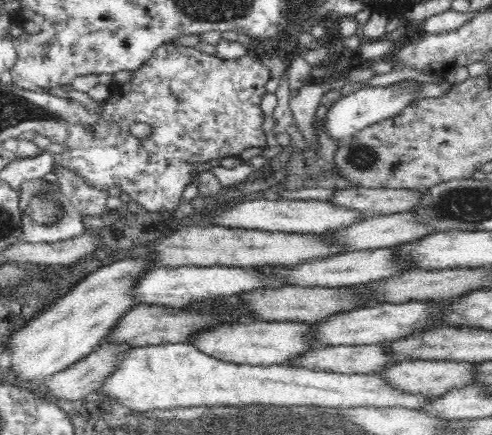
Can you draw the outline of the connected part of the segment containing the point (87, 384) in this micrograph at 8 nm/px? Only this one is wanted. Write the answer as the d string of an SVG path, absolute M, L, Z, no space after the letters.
M106 341L94 352L79 362L71 364L66 370L52 374L44 379L51 399L58 397L74 402L99 391L104 380L119 367L119 357L132 351L128 344L110 344Z

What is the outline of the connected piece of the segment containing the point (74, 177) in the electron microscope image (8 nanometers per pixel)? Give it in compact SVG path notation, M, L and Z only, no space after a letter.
M56 168L52 171L58 175L58 185L61 191L83 217L102 217L104 212L108 212L106 198L110 195L107 190L90 186L79 174L69 168Z

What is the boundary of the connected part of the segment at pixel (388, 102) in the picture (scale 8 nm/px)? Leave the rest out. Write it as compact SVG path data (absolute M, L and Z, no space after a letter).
M413 81L404 85L388 85L388 86L365 86L356 92L336 100L330 106L330 110L326 112L326 129L330 139L336 141L347 140L354 136L356 133L361 132L364 128L368 128L372 124L386 120L390 116L398 116L410 102L418 99L418 88L421 82Z

